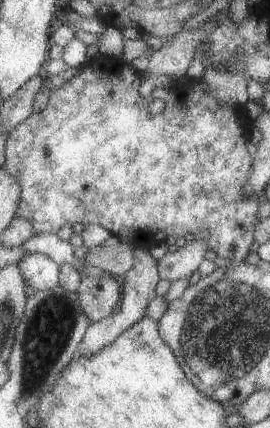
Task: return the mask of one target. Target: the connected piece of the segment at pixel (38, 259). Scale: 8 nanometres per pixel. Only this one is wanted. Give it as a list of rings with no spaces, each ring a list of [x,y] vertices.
[[[30,253],[19,264],[31,291],[46,291],[61,284],[61,265],[45,253]]]

